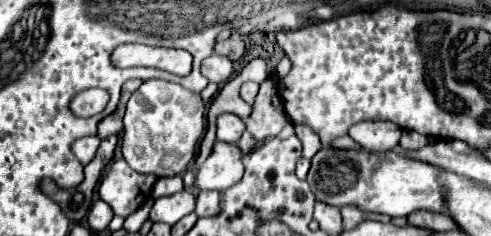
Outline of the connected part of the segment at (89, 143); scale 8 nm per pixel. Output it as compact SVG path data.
M82 137L82 139L78 139L78 141L72 145L72 147L74 147L72 151L74 151L74 155L80 159L80 163L86 165L86 163L90 163L90 161L94 159L98 145L100 145L100 139L98 139L98 137Z

